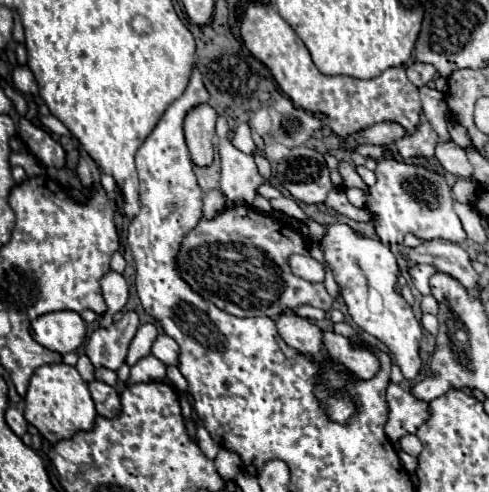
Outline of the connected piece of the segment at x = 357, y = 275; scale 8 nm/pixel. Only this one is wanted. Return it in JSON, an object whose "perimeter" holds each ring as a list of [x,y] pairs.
{"perimeter":[[[345,224],[327,226],[327,234],[321,242],[321,248],[325,260],[333,268],[335,280],[341,288],[341,296],[349,308],[351,318],[367,334],[379,338],[393,354],[393,360],[401,368],[403,376],[413,380],[421,370],[419,344],[423,334],[421,334],[421,324],[417,322],[411,306],[395,290],[399,268],[391,250],[383,246],[379,240],[369,240],[355,234]]]}

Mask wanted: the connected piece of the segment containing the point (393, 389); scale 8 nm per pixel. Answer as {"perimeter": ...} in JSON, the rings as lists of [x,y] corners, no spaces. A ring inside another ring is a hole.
{"perimeter":[[[389,384],[387,388],[389,402],[389,420],[387,420],[387,438],[399,442],[407,434],[415,434],[421,424],[431,416],[429,404],[417,400],[411,392],[403,390],[399,384]]]}

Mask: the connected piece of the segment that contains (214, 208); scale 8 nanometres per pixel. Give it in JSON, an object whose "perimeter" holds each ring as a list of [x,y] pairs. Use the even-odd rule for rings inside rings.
{"perimeter":[[[219,188],[209,190],[203,200],[205,200],[205,202],[203,202],[203,210],[205,210],[203,216],[205,216],[205,218],[213,218],[215,214],[219,214],[219,212],[225,208],[225,196],[223,196],[223,192],[221,192]]]}

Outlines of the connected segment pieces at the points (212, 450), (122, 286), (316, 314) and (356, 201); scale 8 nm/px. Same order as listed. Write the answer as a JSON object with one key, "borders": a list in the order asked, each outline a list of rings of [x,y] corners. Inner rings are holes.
{"borders":[[[[203,426],[197,428],[197,442],[199,442],[199,448],[203,450],[203,454],[205,454],[209,460],[213,460],[213,458],[217,456],[219,444],[211,438],[211,434],[209,434]]],[[[109,272],[101,278],[101,292],[107,304],[107,312],[99,318],[99,328],[107,328],[113,324],[113,315],[121,311],[128,300],[128,284],[121,274]]],[[[297,306],[293,312],[295,312],[297,316],[309,318],[309,320],[317,320],[317,322],[325,318],[325,312],[319,310],[319,308],[315,308],[315,306]]],[[[347,188],[345,190],[349,202],[355,206],[355,208],[363,208],[365,206],[365,200],[367,200],[367,190],[361,190],[361,188]]]]}

